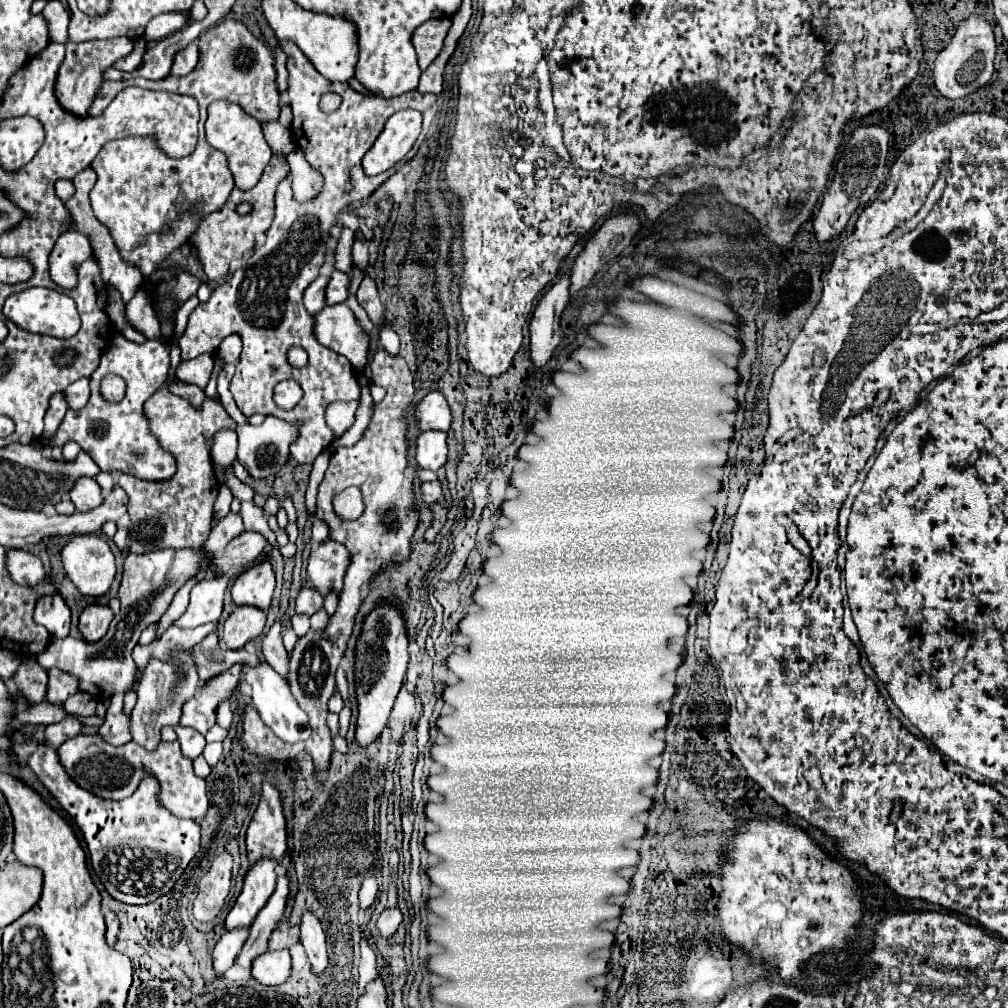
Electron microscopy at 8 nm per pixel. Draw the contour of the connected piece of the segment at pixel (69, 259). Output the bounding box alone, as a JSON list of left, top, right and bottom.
[50,231,92,288]

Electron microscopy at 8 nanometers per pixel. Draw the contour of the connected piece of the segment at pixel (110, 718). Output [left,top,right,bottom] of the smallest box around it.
[98,694,132,746]

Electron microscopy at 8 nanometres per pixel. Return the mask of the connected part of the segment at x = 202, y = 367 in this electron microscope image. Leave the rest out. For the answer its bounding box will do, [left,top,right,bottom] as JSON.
[176,354,214,390]

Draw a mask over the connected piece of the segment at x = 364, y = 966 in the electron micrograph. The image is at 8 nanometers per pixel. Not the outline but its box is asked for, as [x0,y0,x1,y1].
[358,940,378,996]

